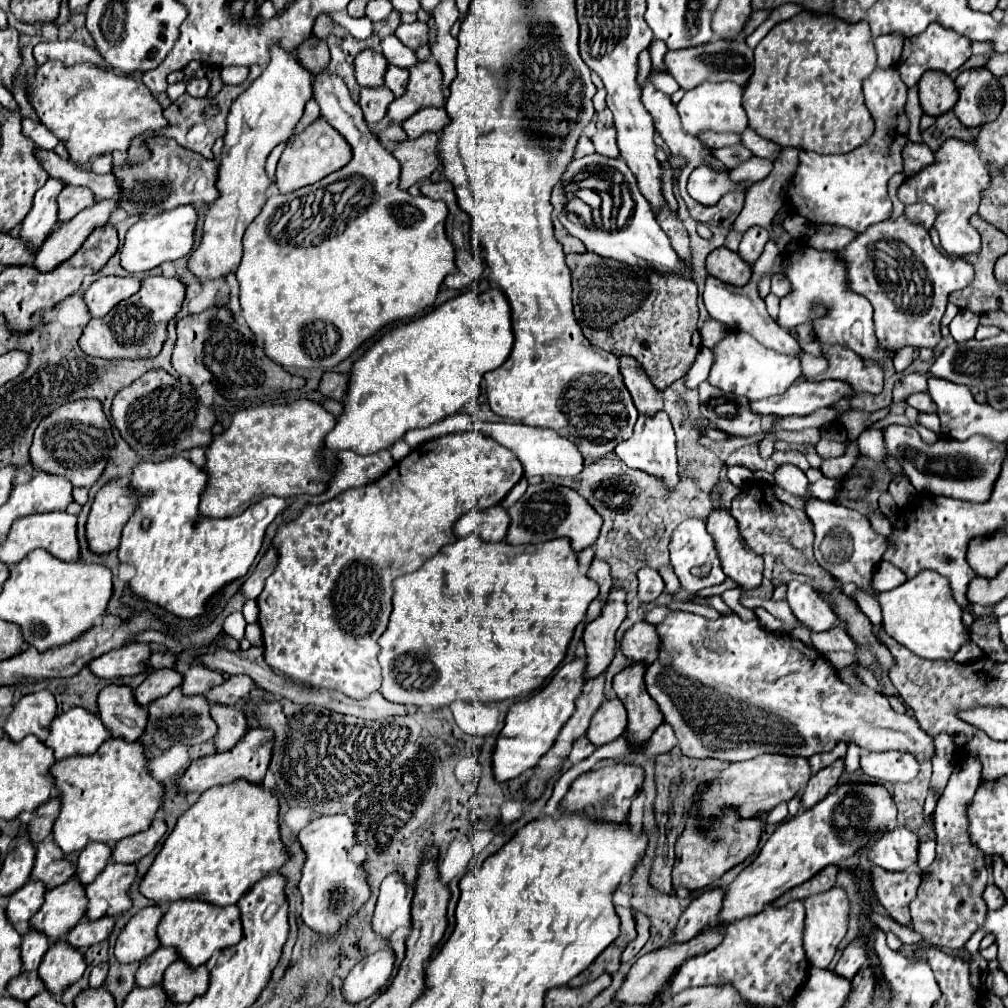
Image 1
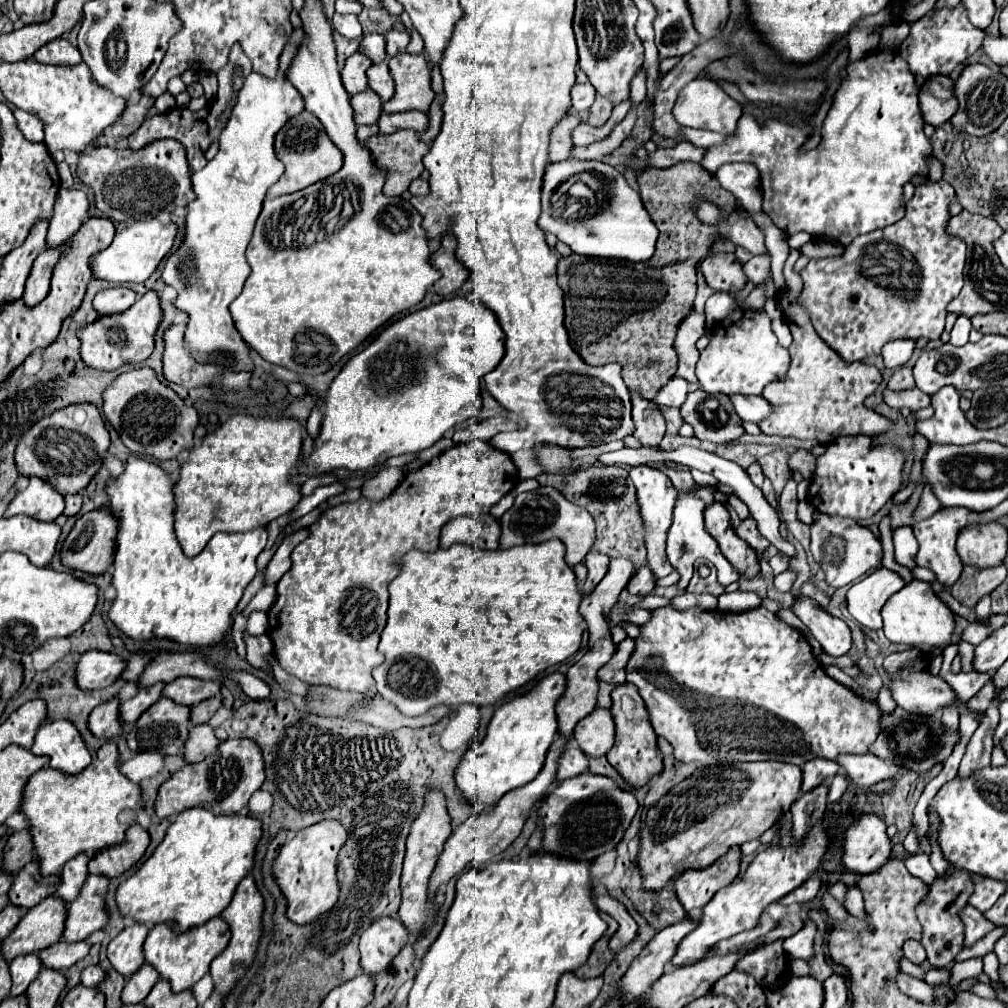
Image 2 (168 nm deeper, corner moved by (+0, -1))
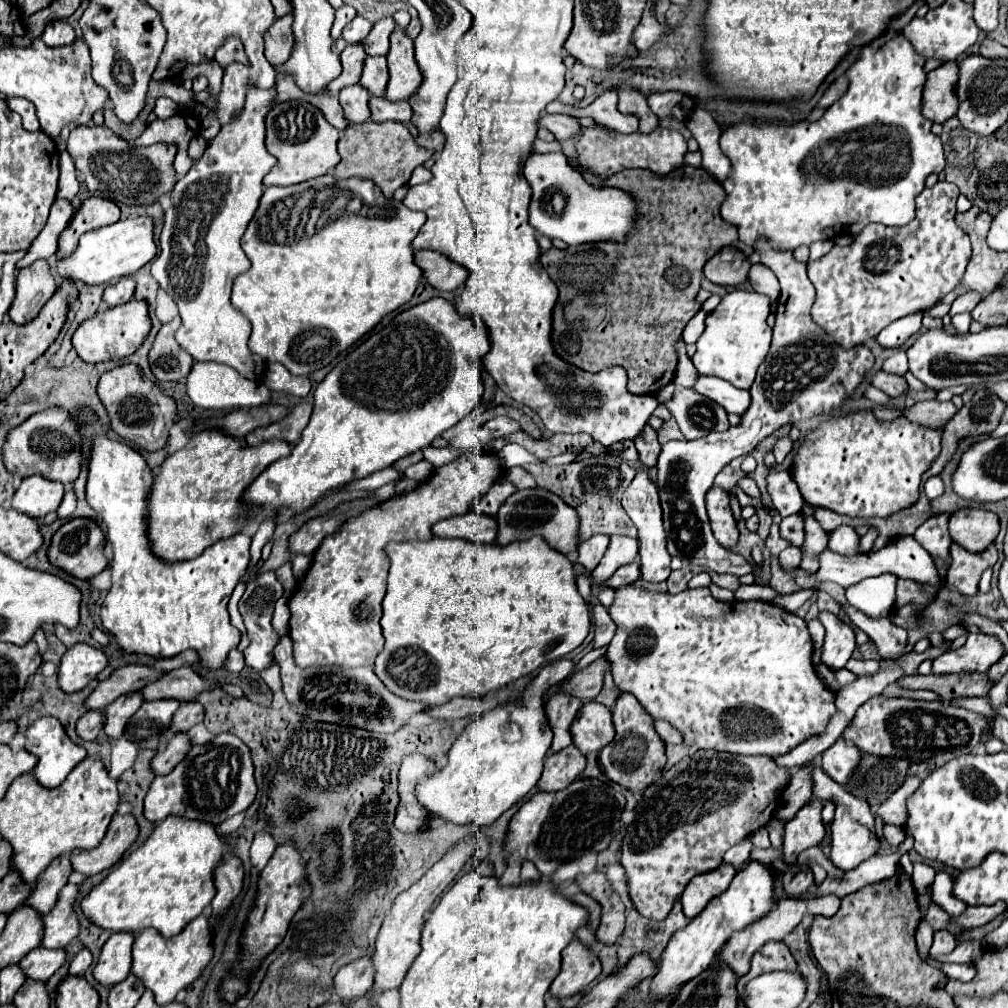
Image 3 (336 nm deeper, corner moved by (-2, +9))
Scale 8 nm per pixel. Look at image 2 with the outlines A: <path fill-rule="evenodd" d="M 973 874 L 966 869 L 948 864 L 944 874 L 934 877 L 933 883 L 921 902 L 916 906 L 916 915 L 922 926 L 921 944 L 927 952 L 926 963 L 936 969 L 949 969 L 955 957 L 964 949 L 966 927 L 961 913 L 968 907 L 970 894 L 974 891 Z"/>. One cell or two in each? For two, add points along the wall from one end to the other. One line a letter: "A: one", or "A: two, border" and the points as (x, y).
A: one

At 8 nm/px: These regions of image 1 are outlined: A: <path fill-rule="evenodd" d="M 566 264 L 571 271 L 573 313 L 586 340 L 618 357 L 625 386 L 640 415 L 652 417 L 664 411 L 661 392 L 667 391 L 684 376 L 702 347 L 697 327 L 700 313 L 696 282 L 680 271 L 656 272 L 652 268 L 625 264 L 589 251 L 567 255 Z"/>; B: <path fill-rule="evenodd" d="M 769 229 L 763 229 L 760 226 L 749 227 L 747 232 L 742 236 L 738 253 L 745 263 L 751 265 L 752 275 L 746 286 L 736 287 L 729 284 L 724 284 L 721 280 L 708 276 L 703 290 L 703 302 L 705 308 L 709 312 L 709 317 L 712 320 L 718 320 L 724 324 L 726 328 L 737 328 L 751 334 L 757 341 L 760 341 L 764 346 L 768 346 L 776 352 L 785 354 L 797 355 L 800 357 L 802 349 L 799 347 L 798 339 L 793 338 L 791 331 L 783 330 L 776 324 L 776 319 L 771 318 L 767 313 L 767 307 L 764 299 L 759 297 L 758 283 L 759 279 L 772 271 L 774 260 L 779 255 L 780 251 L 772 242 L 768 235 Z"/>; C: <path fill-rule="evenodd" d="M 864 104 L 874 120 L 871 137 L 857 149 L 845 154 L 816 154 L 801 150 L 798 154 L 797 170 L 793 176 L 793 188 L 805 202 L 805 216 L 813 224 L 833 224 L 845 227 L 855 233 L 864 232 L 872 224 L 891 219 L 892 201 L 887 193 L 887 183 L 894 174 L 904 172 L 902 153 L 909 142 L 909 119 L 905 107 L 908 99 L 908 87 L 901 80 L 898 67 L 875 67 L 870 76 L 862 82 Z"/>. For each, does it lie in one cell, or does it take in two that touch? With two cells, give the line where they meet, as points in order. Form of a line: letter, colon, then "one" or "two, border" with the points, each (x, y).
A: two, border (618, 357), (629, 356), (633, 358), (649, 378), (649, 381), (660, 392)
B: two, border (770, 240), (765, 244), (752, 266)
C: one

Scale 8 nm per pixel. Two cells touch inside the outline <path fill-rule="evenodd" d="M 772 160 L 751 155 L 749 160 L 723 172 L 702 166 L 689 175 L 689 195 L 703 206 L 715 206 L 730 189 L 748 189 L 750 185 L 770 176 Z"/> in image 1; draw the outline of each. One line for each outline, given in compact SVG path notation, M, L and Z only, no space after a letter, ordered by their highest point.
M751 155L749 160L728 169L729 179L733 183L746 183L748 186L760 183L760 180L770 176L772 160Z
M702 166L689 175L687 188L689 195L703 206L715 206L724 193L730 189L748 189L746 183L733 183L729 179L728 169L723 172L712 171Z

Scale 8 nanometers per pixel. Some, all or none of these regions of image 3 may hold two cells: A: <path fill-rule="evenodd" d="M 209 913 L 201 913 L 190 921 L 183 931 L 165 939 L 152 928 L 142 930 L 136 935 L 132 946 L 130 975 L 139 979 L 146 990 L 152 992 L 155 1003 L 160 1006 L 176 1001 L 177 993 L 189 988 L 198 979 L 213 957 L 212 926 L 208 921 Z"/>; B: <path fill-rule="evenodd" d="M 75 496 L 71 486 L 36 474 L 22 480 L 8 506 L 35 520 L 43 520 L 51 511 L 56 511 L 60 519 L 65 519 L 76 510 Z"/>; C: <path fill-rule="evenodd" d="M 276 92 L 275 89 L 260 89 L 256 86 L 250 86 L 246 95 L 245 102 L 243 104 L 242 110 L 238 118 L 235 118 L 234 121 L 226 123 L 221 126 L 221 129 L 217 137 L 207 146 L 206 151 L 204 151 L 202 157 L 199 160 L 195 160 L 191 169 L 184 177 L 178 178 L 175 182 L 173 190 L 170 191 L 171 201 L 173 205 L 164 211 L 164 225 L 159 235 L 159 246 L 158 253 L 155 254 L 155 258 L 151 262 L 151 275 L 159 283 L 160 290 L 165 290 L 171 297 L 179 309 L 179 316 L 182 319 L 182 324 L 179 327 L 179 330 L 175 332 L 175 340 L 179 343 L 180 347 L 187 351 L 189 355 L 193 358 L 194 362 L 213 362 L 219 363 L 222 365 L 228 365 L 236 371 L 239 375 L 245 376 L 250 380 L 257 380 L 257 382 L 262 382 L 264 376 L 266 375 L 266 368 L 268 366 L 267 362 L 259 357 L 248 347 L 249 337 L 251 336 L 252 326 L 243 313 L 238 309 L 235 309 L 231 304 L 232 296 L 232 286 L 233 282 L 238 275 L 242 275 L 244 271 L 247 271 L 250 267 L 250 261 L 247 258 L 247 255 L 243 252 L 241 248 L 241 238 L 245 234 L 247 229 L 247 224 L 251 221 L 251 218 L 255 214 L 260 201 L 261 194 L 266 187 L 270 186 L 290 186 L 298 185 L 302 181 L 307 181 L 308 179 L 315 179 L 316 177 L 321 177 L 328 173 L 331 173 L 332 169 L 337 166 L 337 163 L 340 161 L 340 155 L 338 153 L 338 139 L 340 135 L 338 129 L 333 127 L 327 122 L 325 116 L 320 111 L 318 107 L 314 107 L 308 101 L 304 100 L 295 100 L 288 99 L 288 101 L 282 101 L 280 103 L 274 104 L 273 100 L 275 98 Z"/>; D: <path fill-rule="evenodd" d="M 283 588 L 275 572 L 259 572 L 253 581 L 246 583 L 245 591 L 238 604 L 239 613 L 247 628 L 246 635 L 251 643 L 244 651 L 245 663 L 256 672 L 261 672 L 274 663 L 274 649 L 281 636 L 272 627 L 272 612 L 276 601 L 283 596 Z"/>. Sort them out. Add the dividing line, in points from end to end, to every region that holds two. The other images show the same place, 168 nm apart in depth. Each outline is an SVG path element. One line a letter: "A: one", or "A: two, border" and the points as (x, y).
A: one
B: two, border (67, 487), (56, 508), (56, 512)
C: two, border (273, 103), (264, 116), (264, 144), (275, 161), (262, 179), (264, 187)
D: one

